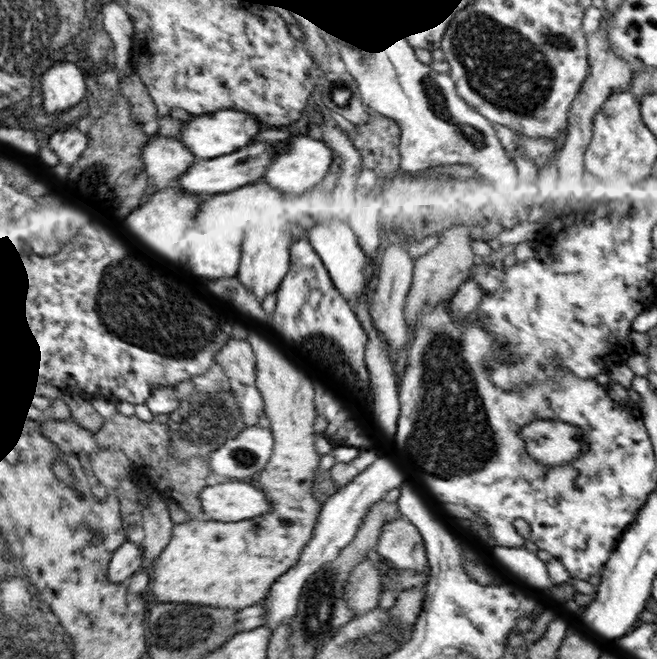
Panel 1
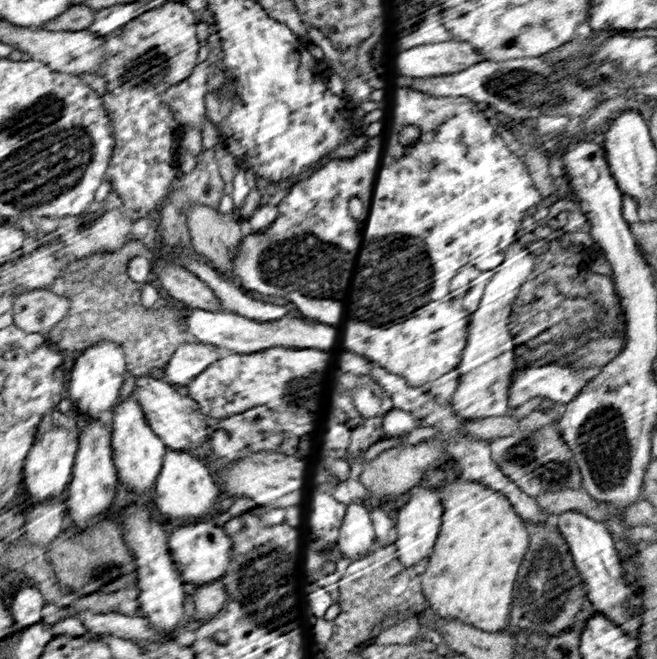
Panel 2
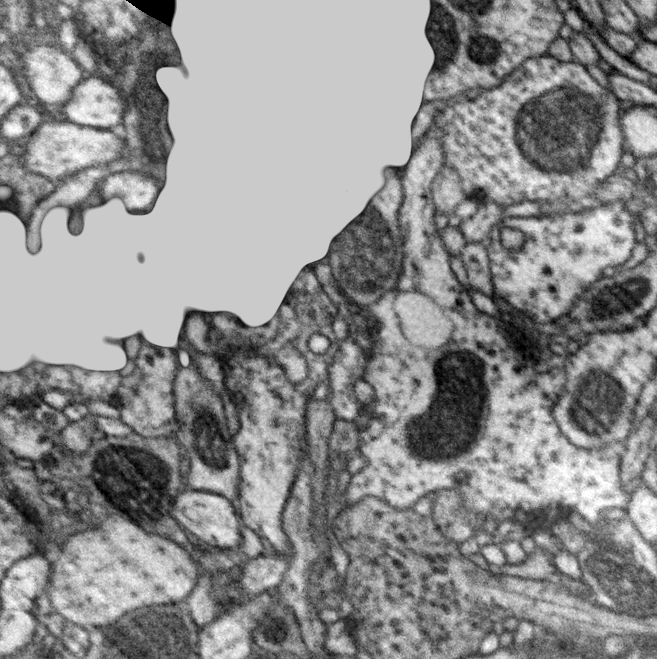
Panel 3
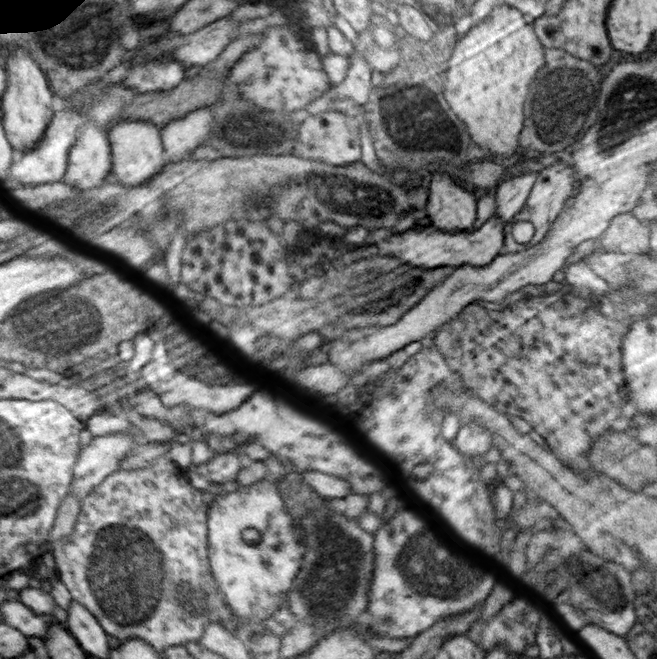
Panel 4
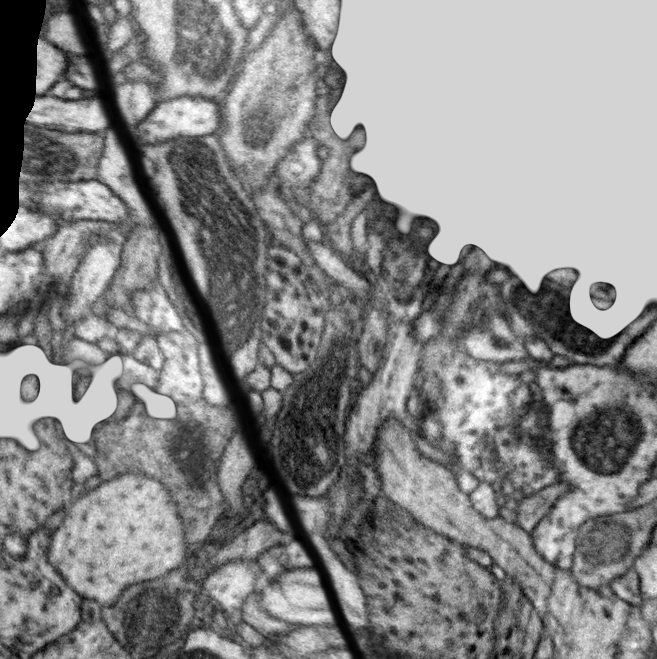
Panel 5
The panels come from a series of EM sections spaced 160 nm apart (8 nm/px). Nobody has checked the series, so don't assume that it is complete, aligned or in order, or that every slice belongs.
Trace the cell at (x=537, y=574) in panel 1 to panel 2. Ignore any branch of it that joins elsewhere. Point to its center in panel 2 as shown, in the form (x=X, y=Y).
(x=486, y=362)

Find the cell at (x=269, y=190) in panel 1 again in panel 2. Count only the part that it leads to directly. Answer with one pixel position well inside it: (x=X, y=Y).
(x=139, y=449)

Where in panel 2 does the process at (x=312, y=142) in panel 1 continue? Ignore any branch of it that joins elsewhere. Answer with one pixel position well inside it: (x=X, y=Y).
(x=96, y=380)

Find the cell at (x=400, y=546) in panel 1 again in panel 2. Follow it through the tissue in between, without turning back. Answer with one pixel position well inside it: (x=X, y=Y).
(x=549, y=379)

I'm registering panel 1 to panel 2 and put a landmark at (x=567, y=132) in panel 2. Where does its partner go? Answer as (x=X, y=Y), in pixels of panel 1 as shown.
(x=637, y=597)

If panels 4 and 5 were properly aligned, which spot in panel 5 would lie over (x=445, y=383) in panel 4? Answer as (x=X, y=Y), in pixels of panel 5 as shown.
(x=420, y=504)

